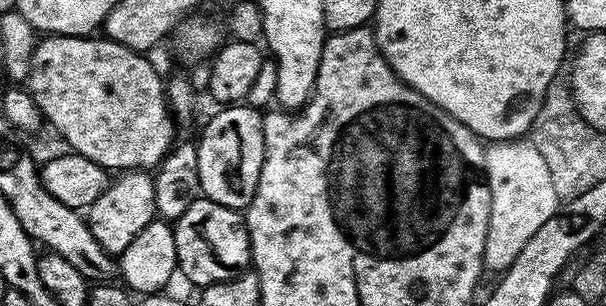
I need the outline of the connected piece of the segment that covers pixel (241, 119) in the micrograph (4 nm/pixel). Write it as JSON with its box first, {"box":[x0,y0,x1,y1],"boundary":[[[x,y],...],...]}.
{"box":[196,102,264,210],"boundary":[[[241,102],[221,107],[208,120],[196,144],[198,150],[198,178],[201,193],[207,199],[227,208],[246,210],[258,190],[264,157],[264,116],[261,109]]]}

